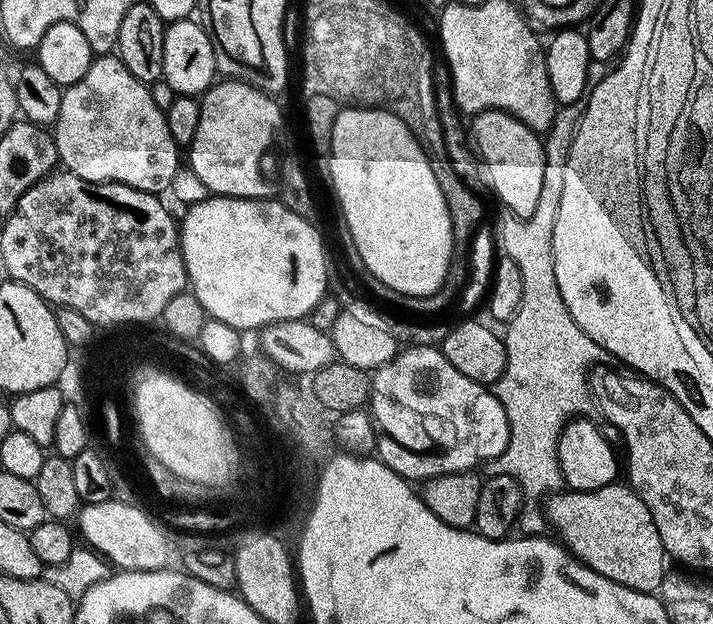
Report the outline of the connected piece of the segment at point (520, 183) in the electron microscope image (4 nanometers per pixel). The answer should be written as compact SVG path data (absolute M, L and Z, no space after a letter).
M495 110L490 112L478 112L471 117L472 120L472 136L476 139L476 144L480 147L480 156L484 159L484 164L488 167L488 176L492 179L492 188L496 191L496 196L502 203L508 207L507 211L514 216L529 216L534 214L534 208L538 206L538 196L542 194L542 180L544 178L544 146L541 137L537 133L531 132L527 126L520 120L515 120L509 112L497 112Z

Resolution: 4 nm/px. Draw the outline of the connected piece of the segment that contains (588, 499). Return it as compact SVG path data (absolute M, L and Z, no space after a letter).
M615 482L602 486L594 491L574 492L561 490L553 493L547 499L546 518L549 525L558 530L561 543L572 553L574 557L590 566L596 573L610 578L615 584L620 584L636 592L655 593L661 584L668 563L668 555L662 546L661 535L654 523L654 518L649 507L642 502L641 498L631 485L624 482Z

